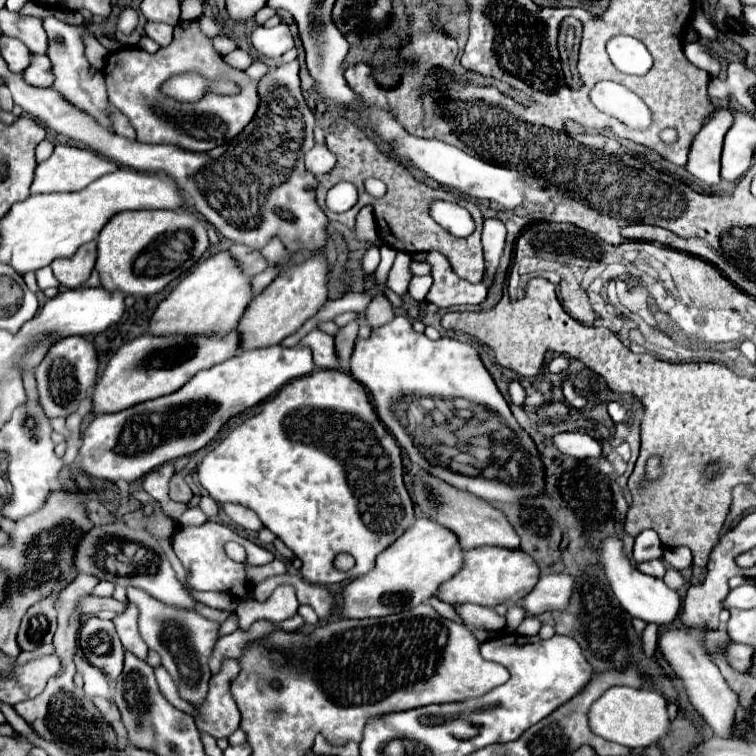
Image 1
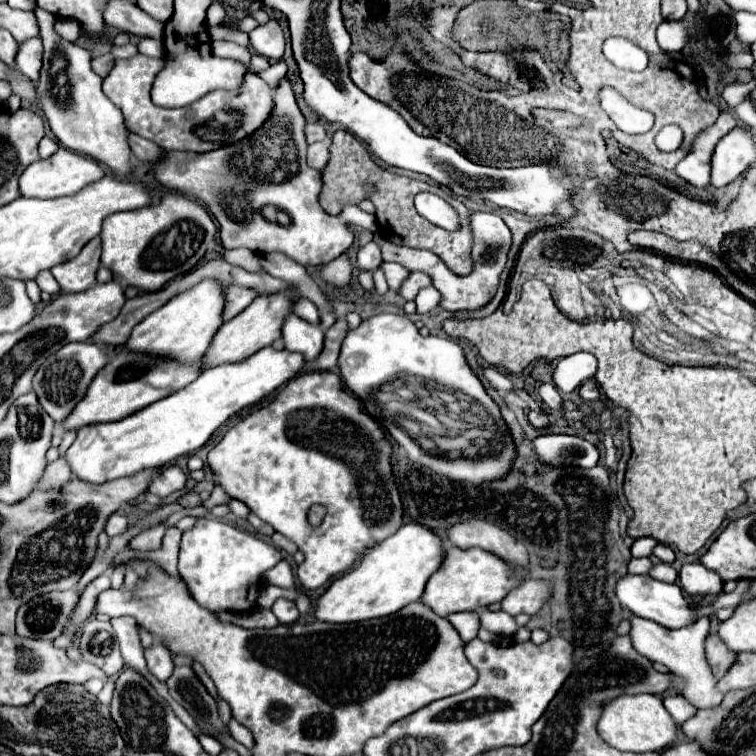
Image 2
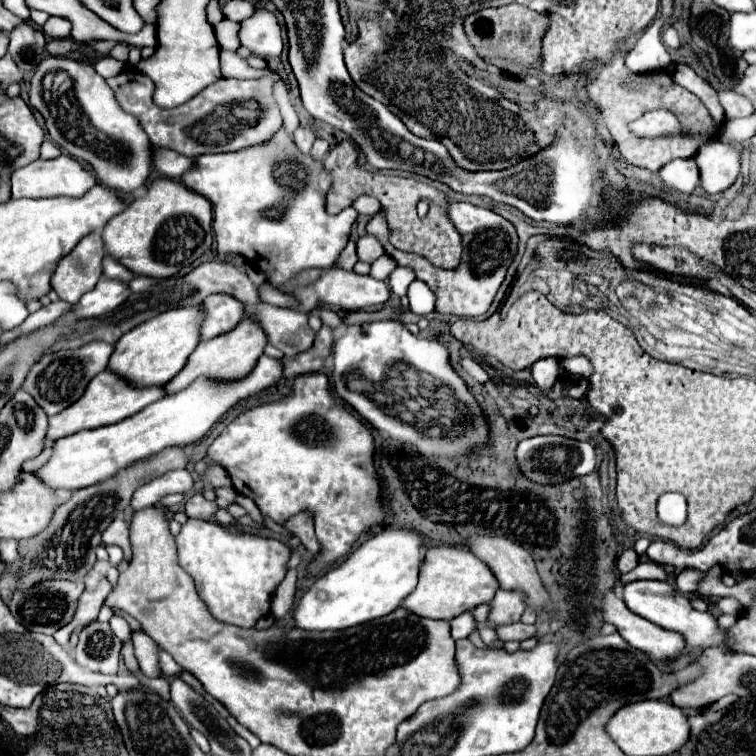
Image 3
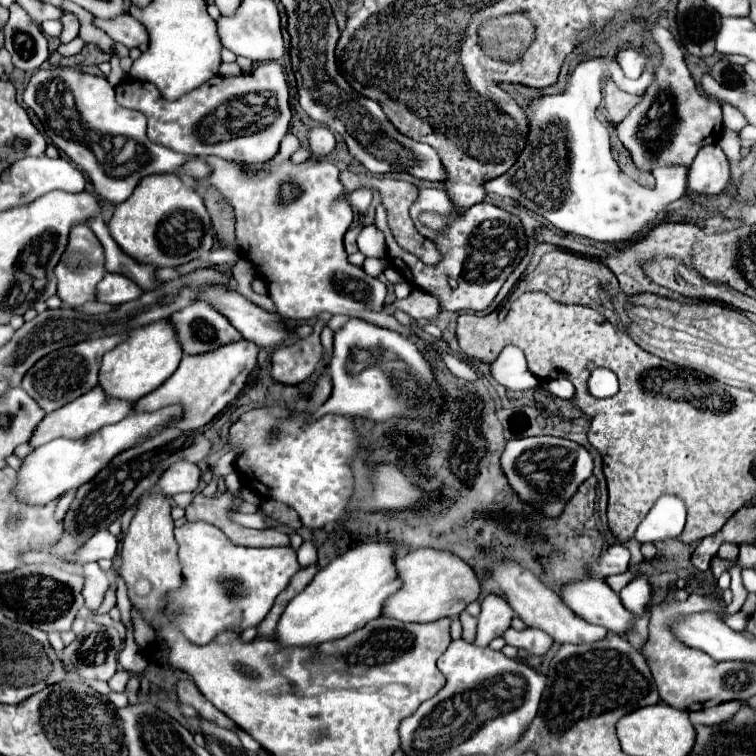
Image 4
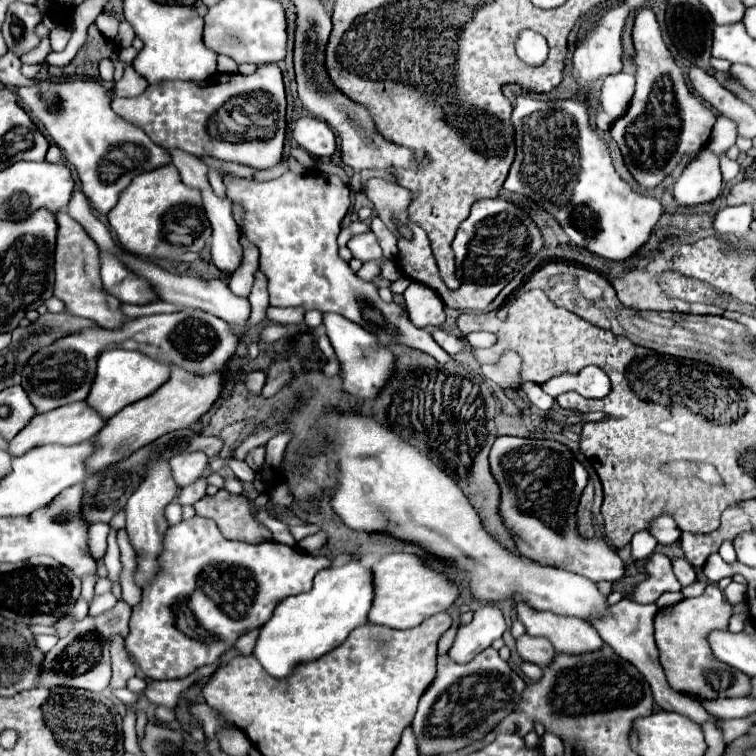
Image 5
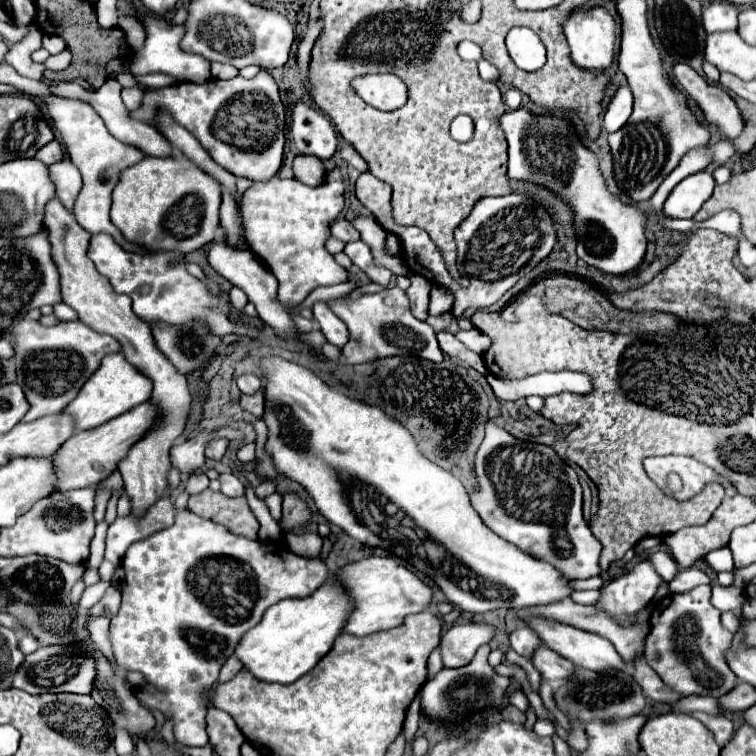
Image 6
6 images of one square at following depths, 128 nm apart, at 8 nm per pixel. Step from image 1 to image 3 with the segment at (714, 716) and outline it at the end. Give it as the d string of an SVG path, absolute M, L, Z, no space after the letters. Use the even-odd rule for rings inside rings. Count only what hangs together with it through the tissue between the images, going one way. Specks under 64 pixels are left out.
M614 590L604 592L602 596L602 620L616 626L620 636L632 644L632 648L640 648L644 654L652 658L674 658L682 648L686 648L684 638L676 632L664 630L642 616L628 610L622 598L616 596Z

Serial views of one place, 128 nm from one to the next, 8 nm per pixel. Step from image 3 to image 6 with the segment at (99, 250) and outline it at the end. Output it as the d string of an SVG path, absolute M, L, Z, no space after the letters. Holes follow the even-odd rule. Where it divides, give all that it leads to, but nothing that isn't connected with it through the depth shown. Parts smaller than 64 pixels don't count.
M52 198L44 208L44 228L48 232L48 240L52 244L52 258L56 262L58 274L60 274L60 286L62 286L62 300L64 304L72 306L80 320L90 326L94 332L110 334L114 336L120 346L126 360L142 372L146 378L152 380L152 404L158 408L158 418L154 426L136 442L130 446L128 454L118 462L118 472L124 480L124 490L132 500L132 510L144 512L144 508L152 506L166 490L166 474L170 470L170 446L172 442L182 434L184 424L190 414L190 390L186 376L182 376L174 364L158 350L152 330L148 324L144 324L132 310L132 300L128 296L120 296L108 288L108 280L100 276L92 264L92 260L86 256L88 244L92 234L80 228L76 224L70 210L66 210L60 200Z

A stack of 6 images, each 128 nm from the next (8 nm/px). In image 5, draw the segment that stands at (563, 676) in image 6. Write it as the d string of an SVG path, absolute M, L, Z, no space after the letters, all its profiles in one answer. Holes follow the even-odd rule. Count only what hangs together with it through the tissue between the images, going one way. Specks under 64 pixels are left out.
M528 634L520 636L520 640L516 640L516 650L518 654L532 664L538 664L540 668L546 668L552 664L552 660L556 658L556 650L552 648L552 644L544 638L532 638Z

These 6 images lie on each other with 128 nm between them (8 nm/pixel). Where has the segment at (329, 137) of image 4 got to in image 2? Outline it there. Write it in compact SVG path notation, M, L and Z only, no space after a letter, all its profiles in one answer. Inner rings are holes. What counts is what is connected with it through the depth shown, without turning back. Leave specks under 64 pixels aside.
M314 142L308 146L308 166L322 170L328 162L328 146L326 142Z

